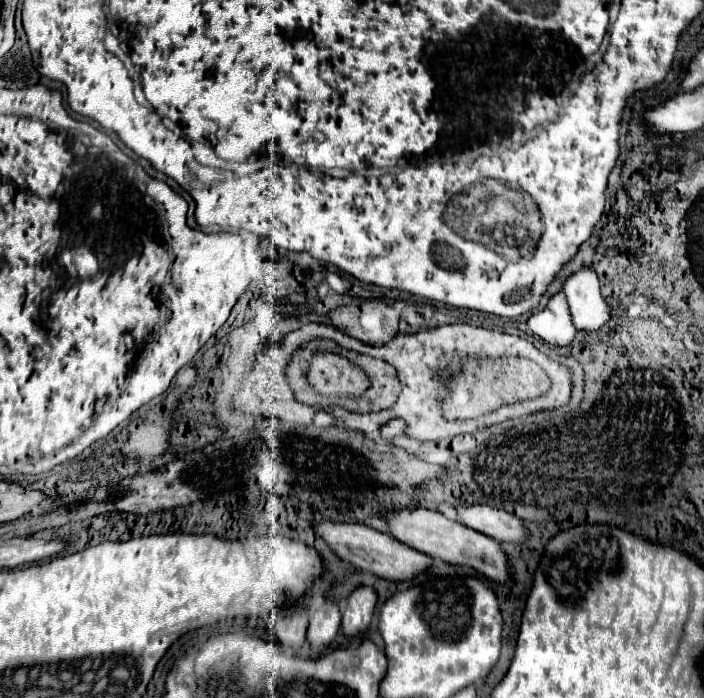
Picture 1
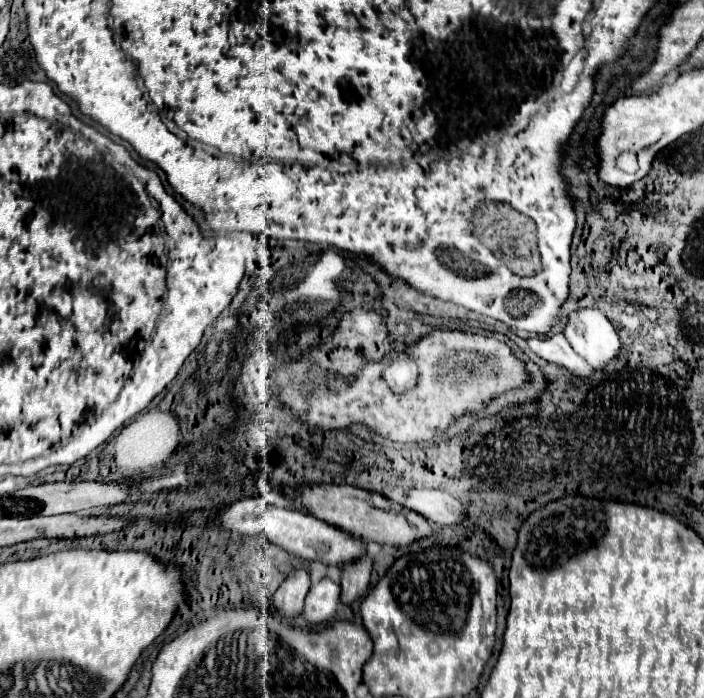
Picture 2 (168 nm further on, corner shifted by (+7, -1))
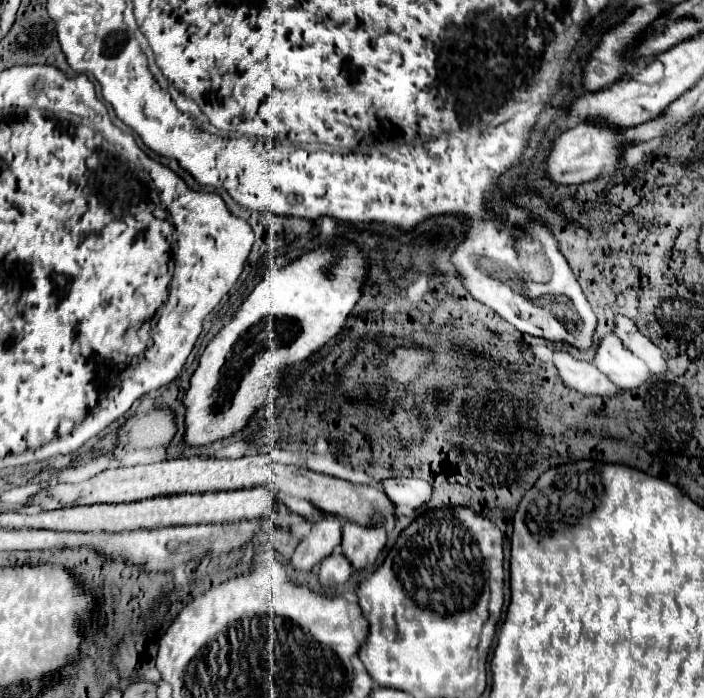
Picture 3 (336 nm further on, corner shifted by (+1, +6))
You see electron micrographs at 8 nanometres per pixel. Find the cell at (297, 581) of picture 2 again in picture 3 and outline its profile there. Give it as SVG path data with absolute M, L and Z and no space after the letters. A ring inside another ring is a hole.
M326 515L326 519L320 519L312 525L310 533L298 543L292 565L300 571L312 571L324 557L328 557L338 545L340 545L340 533L342 533L342 521L334 515Z

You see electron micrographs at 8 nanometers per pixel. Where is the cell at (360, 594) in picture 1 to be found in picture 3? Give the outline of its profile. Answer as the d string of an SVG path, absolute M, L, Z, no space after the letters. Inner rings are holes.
M344 521L342 527L342 553L350 559L354 569L364 569L376 561L380 551L386 545L386 531L384 525L362 527L352 521Z

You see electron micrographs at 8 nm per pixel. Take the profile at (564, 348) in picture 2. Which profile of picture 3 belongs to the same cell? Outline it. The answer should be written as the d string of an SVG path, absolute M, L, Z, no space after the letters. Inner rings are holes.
M554 353L554 365L558 367L562 381L582 395L600 395L600 397L620 395L620 387L616 387L592 363L574 359L568 353Z

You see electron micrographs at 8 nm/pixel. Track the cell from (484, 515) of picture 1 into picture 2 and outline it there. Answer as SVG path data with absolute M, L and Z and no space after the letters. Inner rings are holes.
M410 490L406 506L438 526L454 526L468 518L466 504L440 490Z

